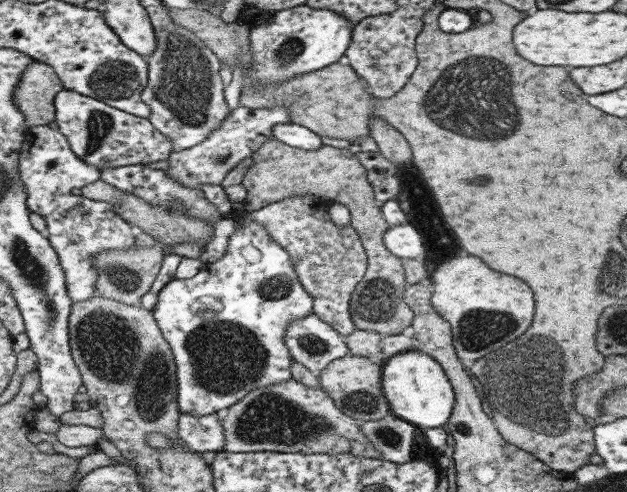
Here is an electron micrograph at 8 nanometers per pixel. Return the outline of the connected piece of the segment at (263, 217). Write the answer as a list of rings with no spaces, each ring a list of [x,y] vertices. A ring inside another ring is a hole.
[[[300,195],[285,198],[280,202],[269,204],[257,211],[248,213],[248,216],[265,226],[266,232],[280,245],[283,246],[290,255],[292,264],[296,269],[298,280],[303,284],[304,290],[313,298],[313,313],[328,323],[341,335],[349,335],[356,330],[350,314],[351,294],[357,285],[363,280],[367,271],[367,254],[360,240],[359,234],[349,225],[341,228],[330,221],[328,208],[332,202],[325,198],[314,195]]]

